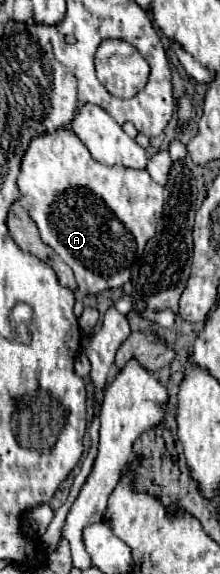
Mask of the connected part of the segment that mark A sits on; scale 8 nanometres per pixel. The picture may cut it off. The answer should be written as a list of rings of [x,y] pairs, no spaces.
[[[66,127],[54,129],[52,133],[40,133],[30,141],[20,161],[18,191],[22,207],[36,223],[42,241],[52,247],[66,265],[70,265],[78,281],[78,291],[88,295],[118,289],[130,281],[132,263],[142,255],[148,239],[156,231],[158,219],[162,217],[162,185],[158,185],[146,169],[94,161],[88,147]]]

